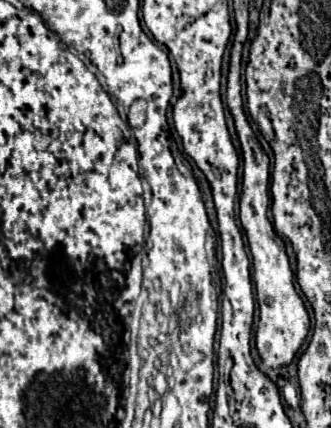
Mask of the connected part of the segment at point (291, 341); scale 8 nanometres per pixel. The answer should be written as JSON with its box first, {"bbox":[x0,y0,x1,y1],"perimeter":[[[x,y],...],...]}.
{"bbox":[226,19,310,369],"perimeter":[[[242,19],[238,23],[234,45],[232,45],[232,57],[230,57],[230,73],[228,73],[228,93],[226,103],[230,107],[230,113],[234,117],[236,133],[240,139],[242,159],[244,159],[244,181],[242,181],[242,195],[240,195],[240,223],[246,231],[248,245],[252,256],[252,279],[256,292],[259,321],[256,328],[256,349],[262,357],[264,365],[280,369],[294,361],[298,349],[306,341],[306,335],[310,331],[310,317],[308,311],[300,299],[300,295],[294,289],[294,271],[288,263],[288,255],[284,249],[284,241],[274,231],[270,219],[268,219],[268,205],[270,205],[270,159],[262,151],[242,107],[242,85],[240,85],[240,61],[242,61],[242,47],[248,39],[248,23]]]}

